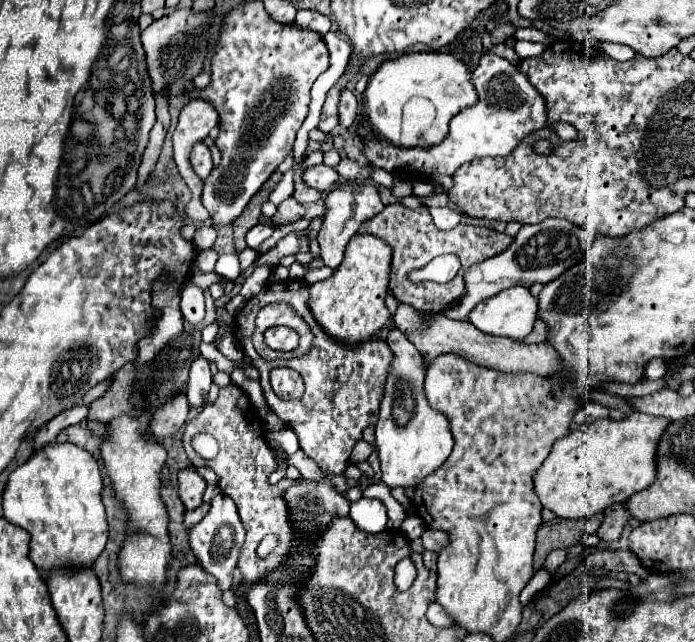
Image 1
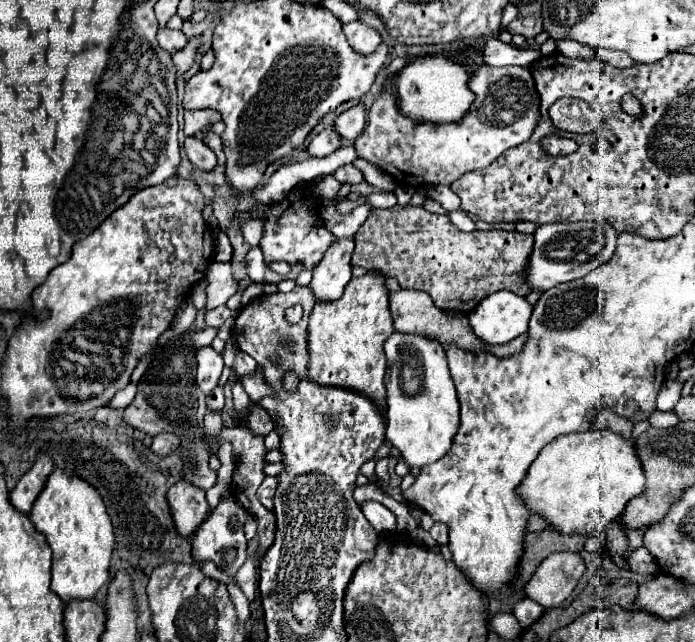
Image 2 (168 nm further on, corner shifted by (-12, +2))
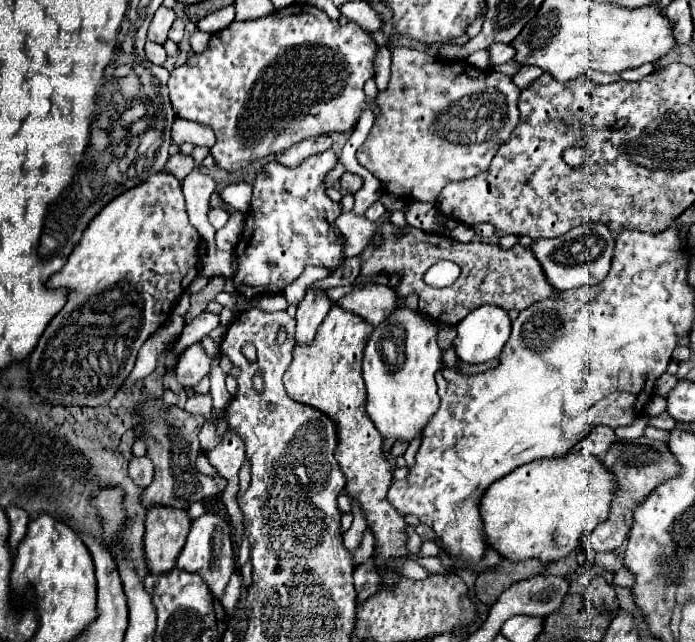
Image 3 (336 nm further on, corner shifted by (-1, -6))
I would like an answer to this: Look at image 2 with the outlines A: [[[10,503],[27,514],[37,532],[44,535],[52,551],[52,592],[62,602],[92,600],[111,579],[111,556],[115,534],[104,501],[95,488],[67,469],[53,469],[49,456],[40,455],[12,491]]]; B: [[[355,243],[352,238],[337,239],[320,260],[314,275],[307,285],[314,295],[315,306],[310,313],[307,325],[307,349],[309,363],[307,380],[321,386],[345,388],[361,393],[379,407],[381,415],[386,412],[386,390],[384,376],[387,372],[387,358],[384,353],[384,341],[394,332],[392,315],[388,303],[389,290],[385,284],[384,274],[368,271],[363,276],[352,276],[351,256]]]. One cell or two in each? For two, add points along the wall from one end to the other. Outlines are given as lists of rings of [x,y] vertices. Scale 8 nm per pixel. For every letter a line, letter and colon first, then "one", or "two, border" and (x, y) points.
A: two, border (53, 469), (33, 501), (28, 515)
B: two, border (353, 277), (345, 285), (343, 292), (337, 299), (315, 303)

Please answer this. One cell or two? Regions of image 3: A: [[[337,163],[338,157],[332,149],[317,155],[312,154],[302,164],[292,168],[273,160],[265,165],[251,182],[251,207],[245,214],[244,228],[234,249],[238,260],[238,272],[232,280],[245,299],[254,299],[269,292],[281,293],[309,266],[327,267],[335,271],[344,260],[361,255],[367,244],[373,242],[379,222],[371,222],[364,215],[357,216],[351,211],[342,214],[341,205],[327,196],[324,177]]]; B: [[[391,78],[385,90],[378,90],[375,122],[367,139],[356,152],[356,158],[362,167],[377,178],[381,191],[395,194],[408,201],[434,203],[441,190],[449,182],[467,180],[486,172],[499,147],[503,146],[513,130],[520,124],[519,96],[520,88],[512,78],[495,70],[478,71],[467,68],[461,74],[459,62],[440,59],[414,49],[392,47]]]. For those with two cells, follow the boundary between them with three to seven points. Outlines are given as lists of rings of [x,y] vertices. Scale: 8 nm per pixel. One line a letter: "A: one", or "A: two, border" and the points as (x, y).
A: two, border (341, 214), (334, 220), (334, 225), (341, 233), (343, 260)
B: one

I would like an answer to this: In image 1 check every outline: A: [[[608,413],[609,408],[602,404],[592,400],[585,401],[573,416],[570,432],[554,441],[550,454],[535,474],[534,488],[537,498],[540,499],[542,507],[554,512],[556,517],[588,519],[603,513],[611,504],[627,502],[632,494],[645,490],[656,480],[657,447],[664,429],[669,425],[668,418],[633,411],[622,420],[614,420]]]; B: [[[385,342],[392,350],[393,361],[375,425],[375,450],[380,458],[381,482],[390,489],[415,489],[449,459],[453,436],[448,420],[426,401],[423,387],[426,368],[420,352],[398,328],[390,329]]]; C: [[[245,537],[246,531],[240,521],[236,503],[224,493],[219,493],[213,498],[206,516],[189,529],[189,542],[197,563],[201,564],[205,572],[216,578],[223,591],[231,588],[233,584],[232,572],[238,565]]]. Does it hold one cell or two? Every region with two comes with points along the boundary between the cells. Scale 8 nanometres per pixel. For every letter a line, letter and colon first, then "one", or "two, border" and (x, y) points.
A: two, border (608, 417), (602, 417), (572, 427)
B: one
C: one

